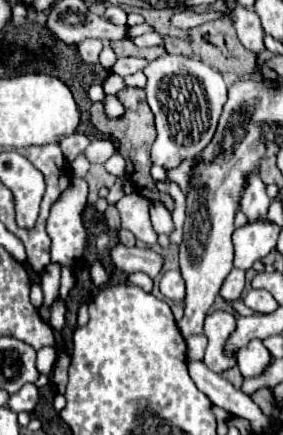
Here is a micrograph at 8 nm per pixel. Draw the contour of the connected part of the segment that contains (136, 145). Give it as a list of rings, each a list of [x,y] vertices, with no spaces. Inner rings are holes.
[[[124,88],[120,90],[118,94],[118,100],[122,102],[124,106],[124,114],[120,118],[108,118],[106,114],[106,108],[104,108],[104,102],[96,102],[92,104],[90,108],[90,120],[92,124],[96,126],[96,130],[100,132],[110,132],[112,138],[118,138],[118,152],[124,156],[126,160],[126,176],[132,180],[134,188],[138,194],[142,194],[144,198],[150,198],[150,200],[160,200],[166,204],[168,210],[174,210],[174,198],[168,196],[168,194],[160,194],[156,190],[156,184],[154,184],[154,178],[150,174],[150,166],[152,166],[152,160],[150,160],[150,146],[156,138],[156,130],[154,130],[154,116],[146,104],[146,94],[142,88]]]

